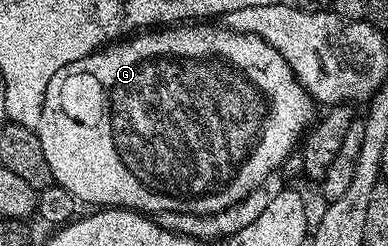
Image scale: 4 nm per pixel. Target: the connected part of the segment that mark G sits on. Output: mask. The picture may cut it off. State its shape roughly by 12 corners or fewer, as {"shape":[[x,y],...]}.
{"shape":[[214,23],[60,67],[36,132],[86,207],[215,213],[316,102]]}

